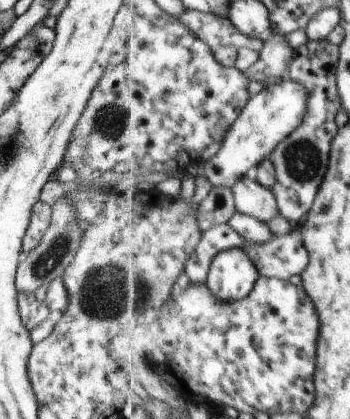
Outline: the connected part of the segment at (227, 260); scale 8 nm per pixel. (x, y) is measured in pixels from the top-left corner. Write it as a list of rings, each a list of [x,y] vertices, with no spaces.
[[[232,249],[219,254],[207,280],[207,287],[225,303],[247,299],[262,275],[244,249]]]

